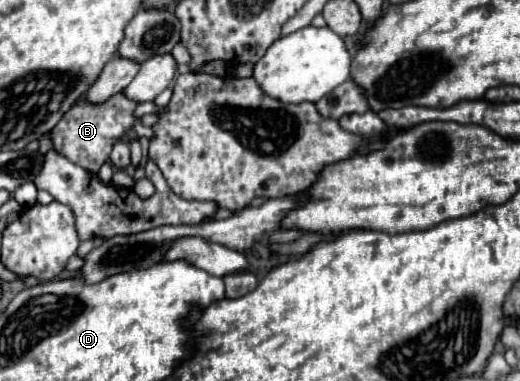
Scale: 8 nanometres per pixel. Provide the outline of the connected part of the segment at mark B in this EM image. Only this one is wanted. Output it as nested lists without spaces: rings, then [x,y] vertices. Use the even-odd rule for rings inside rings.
[[[116,93],[112,99],[108,99],[102,105],[90,105],[86,101],[78,101],[64,117],[60,123],[52,129],[52,141],[54,149],[68,157],[72,163],[84,167],[90,173],[98,173],[102,163],[110,157],[112,145],[116,139],[124,135],[124,131],[130,131],[130,127],[138,121],[134,119],[134,107],[136,103],[126,99],[122,93]]]

